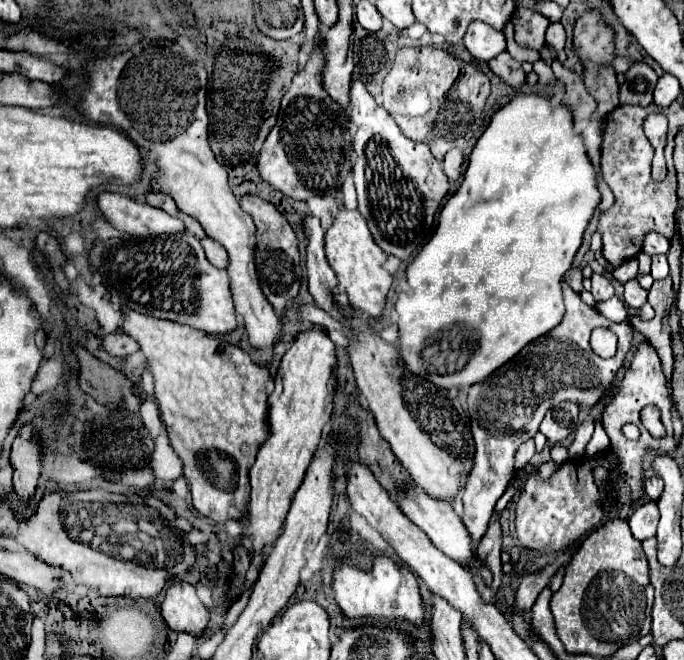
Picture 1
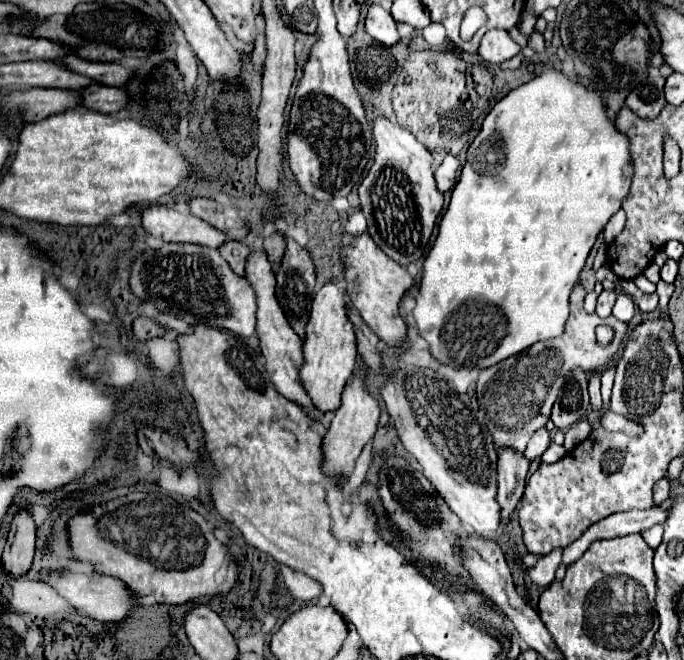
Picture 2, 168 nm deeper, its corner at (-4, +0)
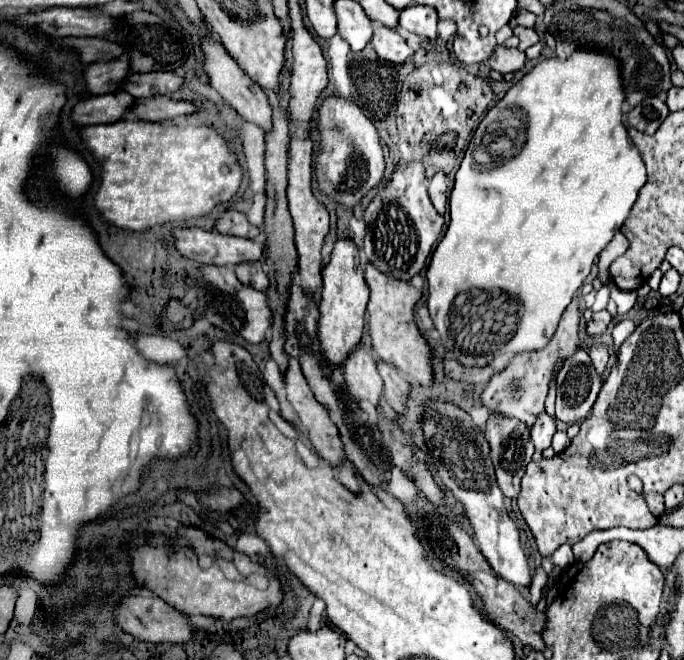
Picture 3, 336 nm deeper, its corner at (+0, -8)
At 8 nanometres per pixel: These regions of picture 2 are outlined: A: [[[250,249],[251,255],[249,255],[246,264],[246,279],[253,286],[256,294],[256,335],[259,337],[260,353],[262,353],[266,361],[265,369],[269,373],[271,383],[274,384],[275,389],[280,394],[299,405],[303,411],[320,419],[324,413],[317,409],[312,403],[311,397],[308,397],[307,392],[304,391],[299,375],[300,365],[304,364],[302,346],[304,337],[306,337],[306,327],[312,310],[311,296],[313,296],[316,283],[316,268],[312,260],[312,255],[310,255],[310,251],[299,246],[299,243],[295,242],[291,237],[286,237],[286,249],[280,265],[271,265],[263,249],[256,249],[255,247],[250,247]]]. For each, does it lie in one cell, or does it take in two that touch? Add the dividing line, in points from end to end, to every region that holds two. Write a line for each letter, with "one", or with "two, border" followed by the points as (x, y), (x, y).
A: two, border (273, 266), (276, 299), (288, 324), (302, 341)

